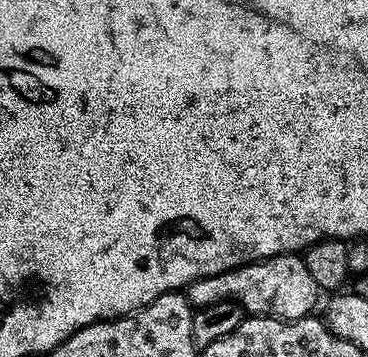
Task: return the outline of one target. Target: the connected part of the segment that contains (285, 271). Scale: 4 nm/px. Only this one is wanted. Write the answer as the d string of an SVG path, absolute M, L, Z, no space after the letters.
M295 252L261 258L258 262L246 262L244 266L226 270L217 276L198 278L185 287L185 293L187 301L195 308L218 302L236 302L248 315L279 318L282 322L308 317L321 297L317 280L313 280L302 257Z

